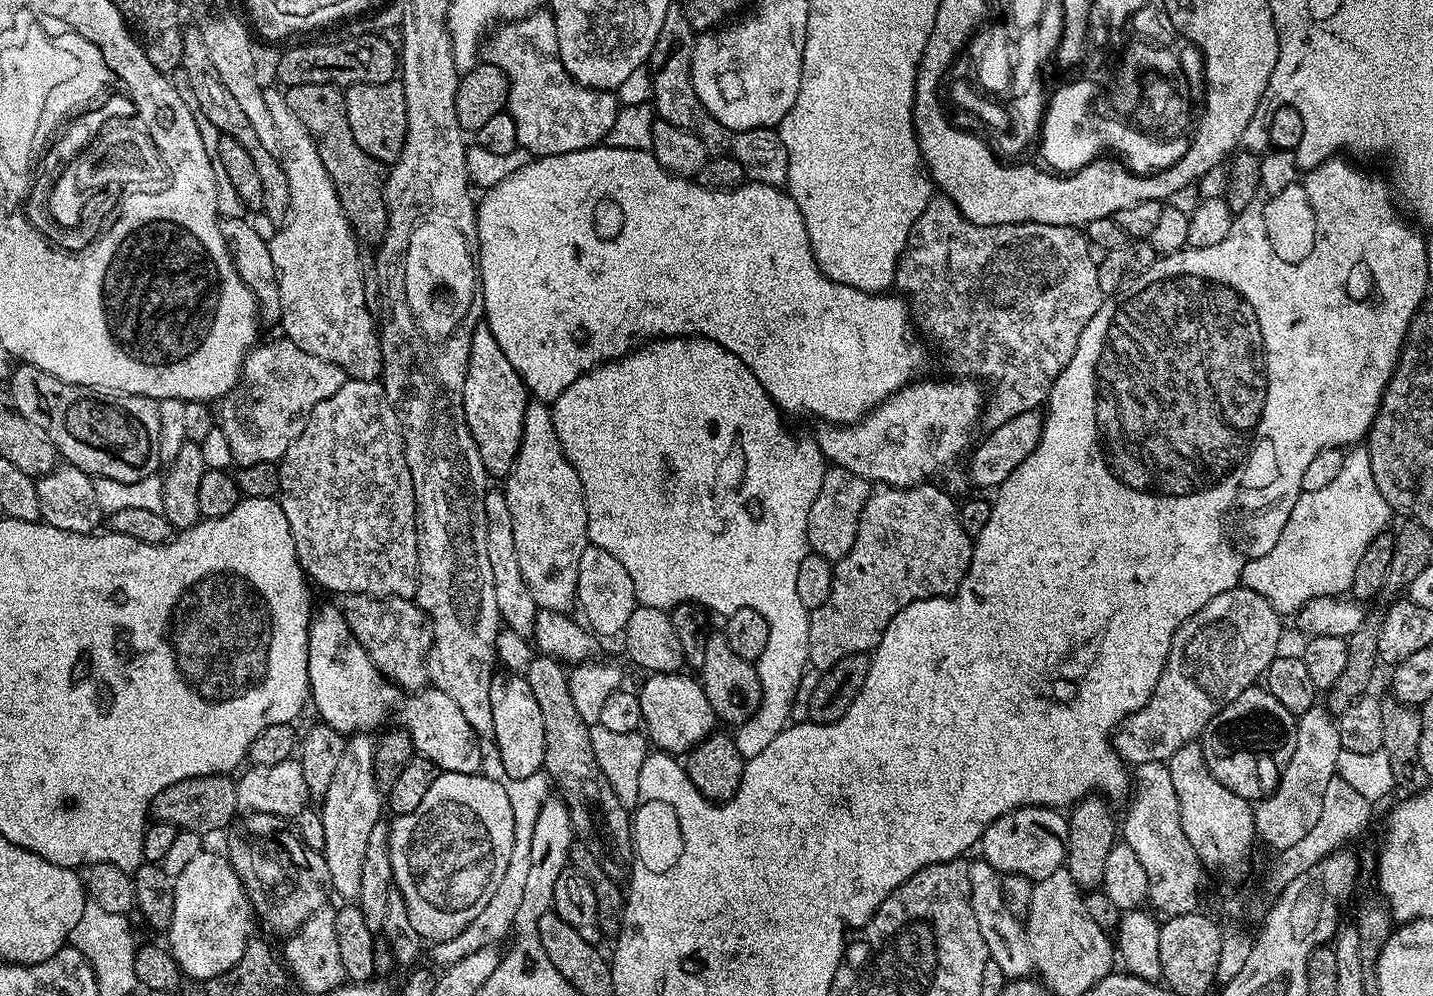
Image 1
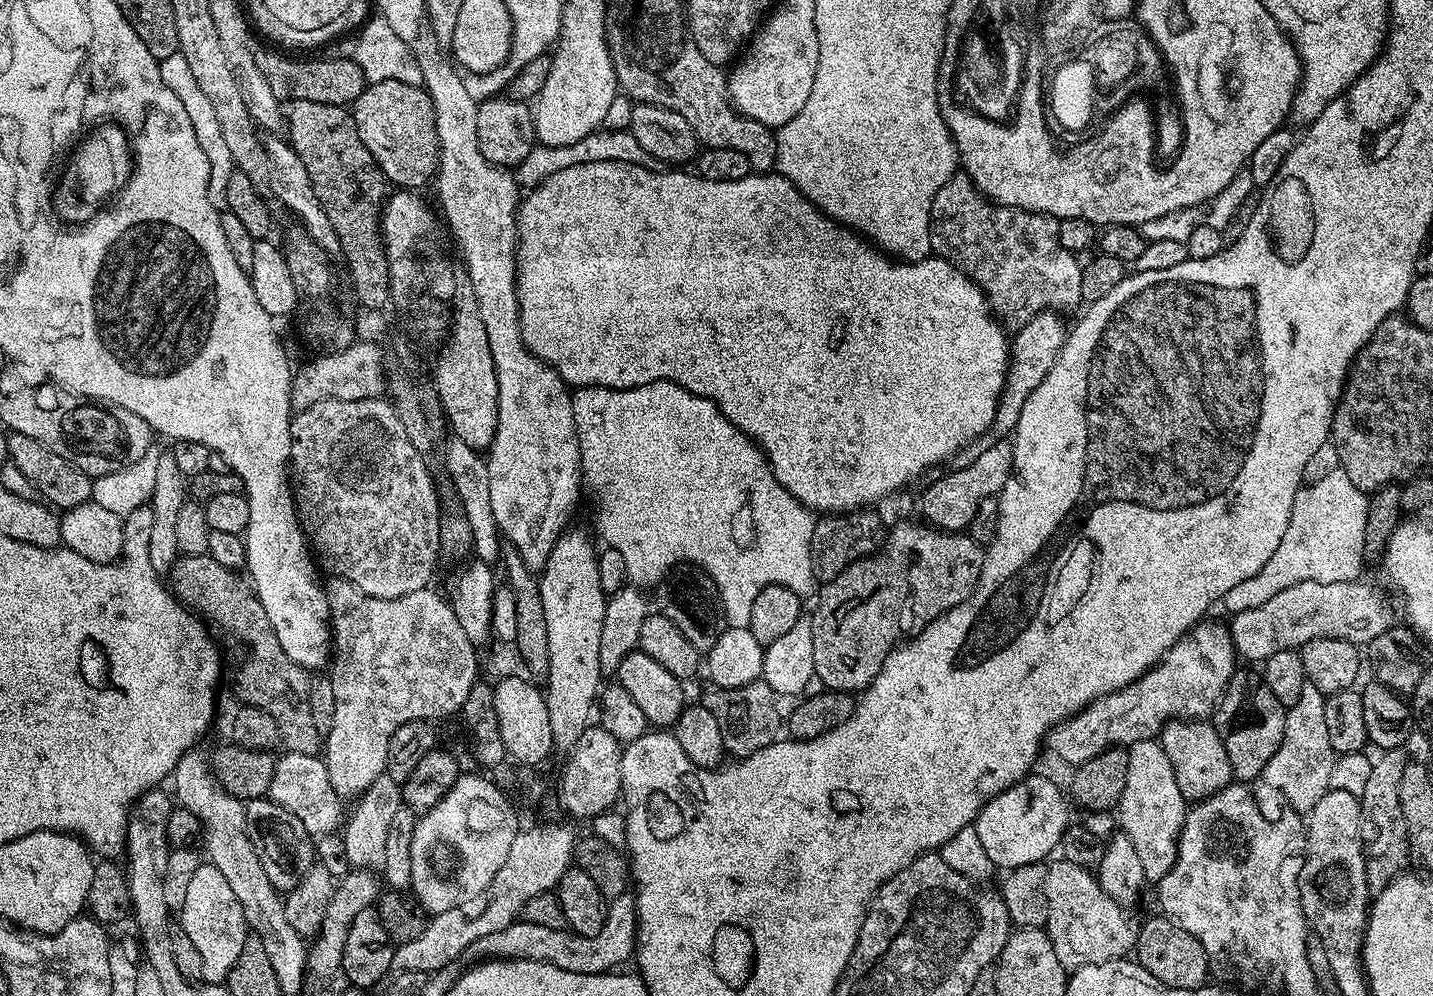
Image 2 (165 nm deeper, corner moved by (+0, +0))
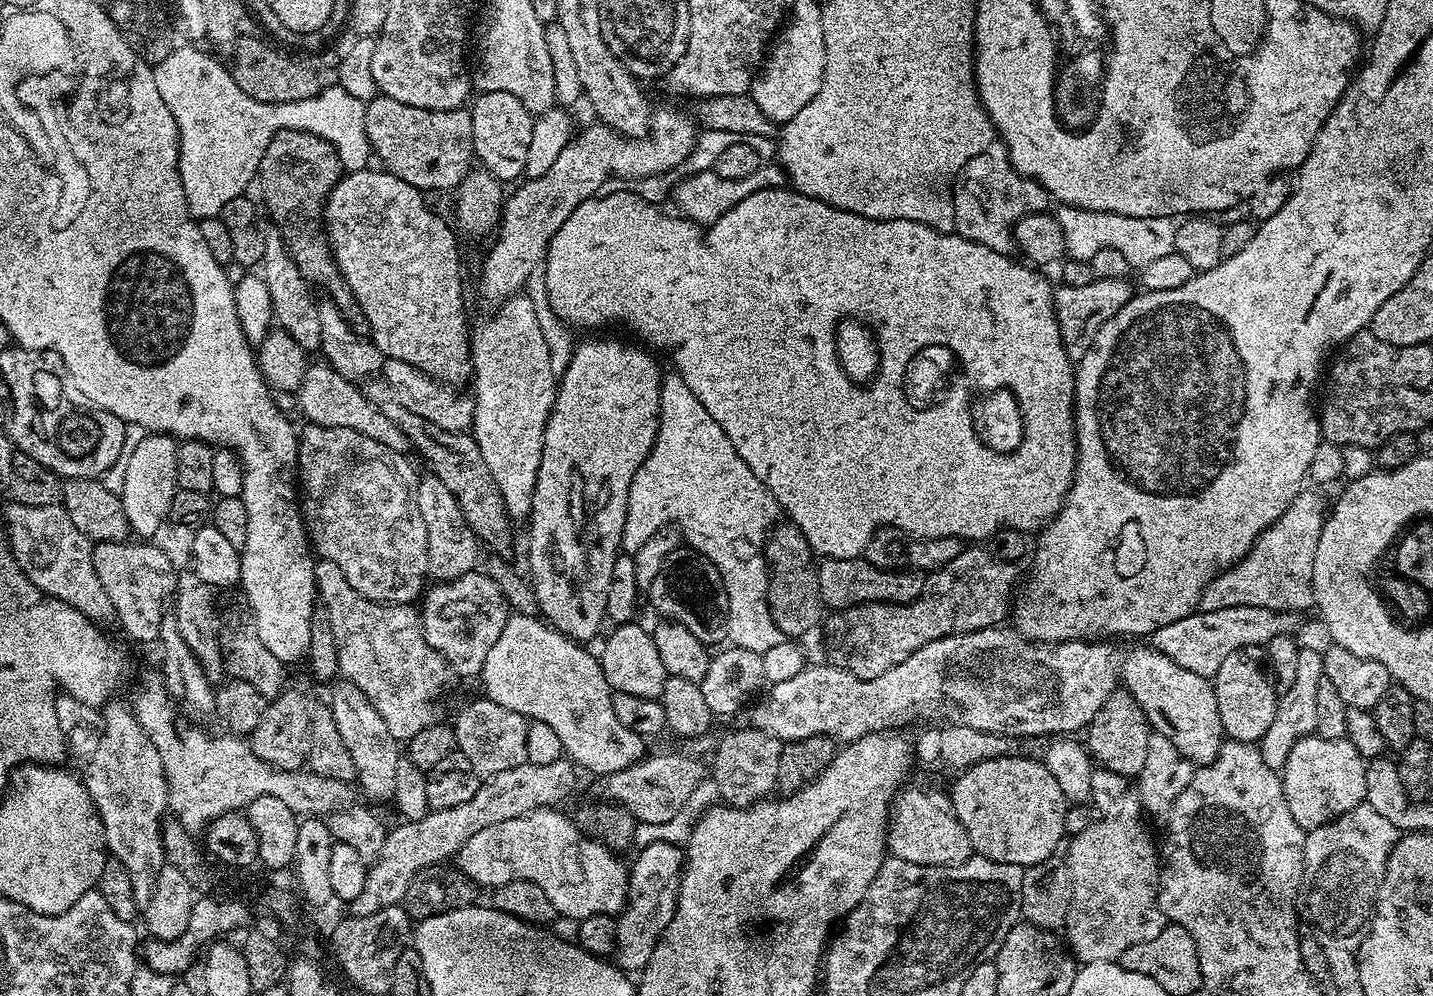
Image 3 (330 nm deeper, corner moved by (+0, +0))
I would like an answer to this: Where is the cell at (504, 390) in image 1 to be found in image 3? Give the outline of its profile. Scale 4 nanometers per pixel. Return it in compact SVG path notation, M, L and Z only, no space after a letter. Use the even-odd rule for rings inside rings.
M367 166L357 172L348 172L343 175L328 196L327 204L324 205L323 219L326 221L326 231L330 237L333 255L351 291L355 307L360 307L360 312L364 315L369 330L372 331L371 343L375 344L381 357L410 362L410 366L422 370L435 380L453 386L464 386L464 383L469 383L472 375L472 349L470 347L470 327L468 328L468 320L464 317L464 284L460 281L460 248L456 245L457 233L455 231L452 233L443 218L438 213L432 212L431 206L424 201L426 196L421 189L410 186L410 182L402 182L402 178L398 178L394 174L383 170L375 172L373 168Z

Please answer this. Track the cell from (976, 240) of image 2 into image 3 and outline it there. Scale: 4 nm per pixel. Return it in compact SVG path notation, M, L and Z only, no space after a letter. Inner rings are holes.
M1003 143L989 144L982 154L974 154L952 182L955 235L977 240L995 252L1011 253L1014 248L1014 229L1018 221L1032 212L1049 207L1050 197L1036 180L1022 175L1010 162Z

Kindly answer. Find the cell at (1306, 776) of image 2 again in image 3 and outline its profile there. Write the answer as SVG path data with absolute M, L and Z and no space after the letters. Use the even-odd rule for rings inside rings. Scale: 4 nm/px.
M1307 646L1301 647L1297 661L1297 677L1294 678L1293 685L1277 697L1274 722L1270 722L1270 730L1266 730L1266 734L1258 741L1262 762L1266 762L1266 766L1277 770L1283 769L1295 744L1304 736L1315 733L1318 722L1315 703L1318 682L1323 679L1323 675L1324 660L1321 651L1307 648Z

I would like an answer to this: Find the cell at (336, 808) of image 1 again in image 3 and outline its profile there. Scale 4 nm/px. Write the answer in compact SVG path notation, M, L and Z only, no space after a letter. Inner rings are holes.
M317 559L316 595L325 604L337 640L339 675L348 680L382 714L382 722L390 726L390 734L406 742L426 726L441 719L432 699L452 684L454 669L447 658L431 647L424 637L419 611L412 604L380 604L367 600L350 582L337 564Z

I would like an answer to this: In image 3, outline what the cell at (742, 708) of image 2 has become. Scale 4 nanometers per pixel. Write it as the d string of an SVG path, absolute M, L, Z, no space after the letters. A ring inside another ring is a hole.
M757 728L726 733L715 745L714 764L712 768L710 766L710 776L718 786L719 799L729 807L746 808L771 795L776 788L783 745L776 736Z

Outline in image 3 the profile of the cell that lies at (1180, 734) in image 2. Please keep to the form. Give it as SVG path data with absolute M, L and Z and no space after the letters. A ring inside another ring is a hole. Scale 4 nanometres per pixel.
M1151 646L1130 649L1125 654L1124 664L1122 660L1119 669L1123 687L1136 699L1138 706L1142 706L1142 714L1146 714L1148 727L1152 732L1162 734L1162 738L1170 738L1170 742L1174 742L1178 754L1185 756L1193 766L1203 766L1214 762L1226 737L1222 718L1218 718L1216 686L1209 677L1193 674L1190 670L1182 670L1182 666L1178 666L1178 662L1170 662L1170 658L1166 658L1166 654L1162 654L1157 648Z

